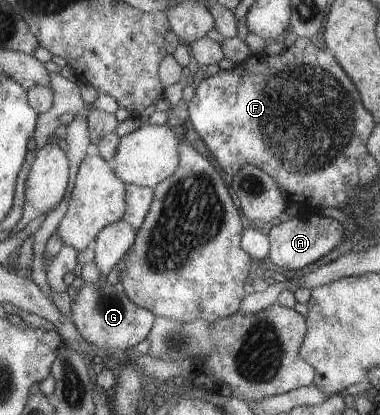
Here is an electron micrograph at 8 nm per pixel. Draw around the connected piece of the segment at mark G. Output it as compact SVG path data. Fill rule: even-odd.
M102 275L93 283L83 282L76 293L70 302L71 321L87 343L99 348L127 350L145 339L154 325L155 315L138 304L131 303L121 281L109 285L106 275Z

